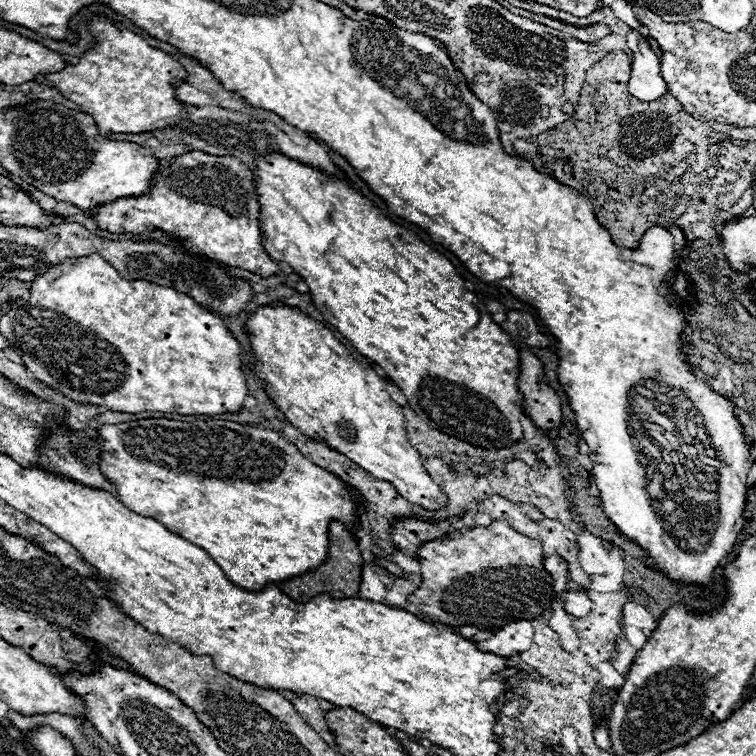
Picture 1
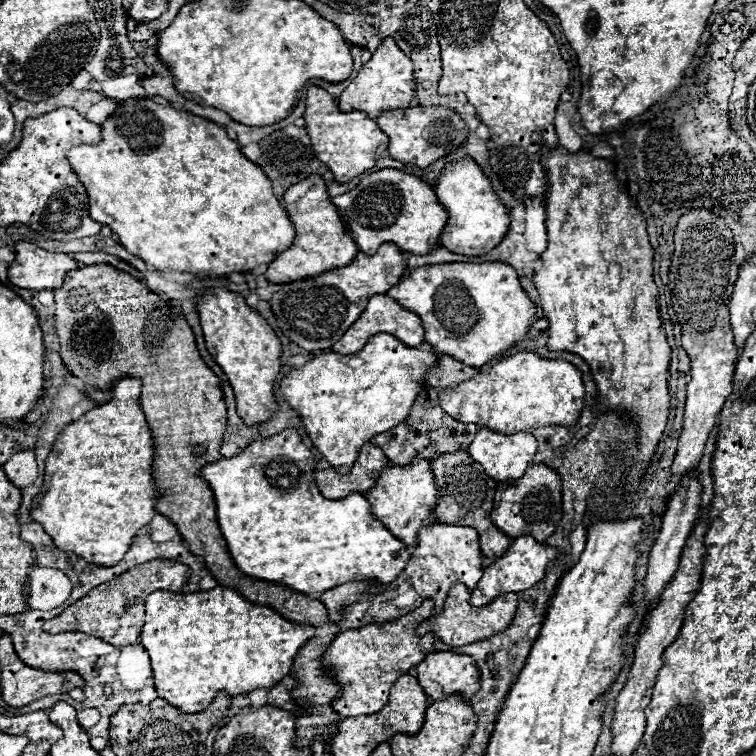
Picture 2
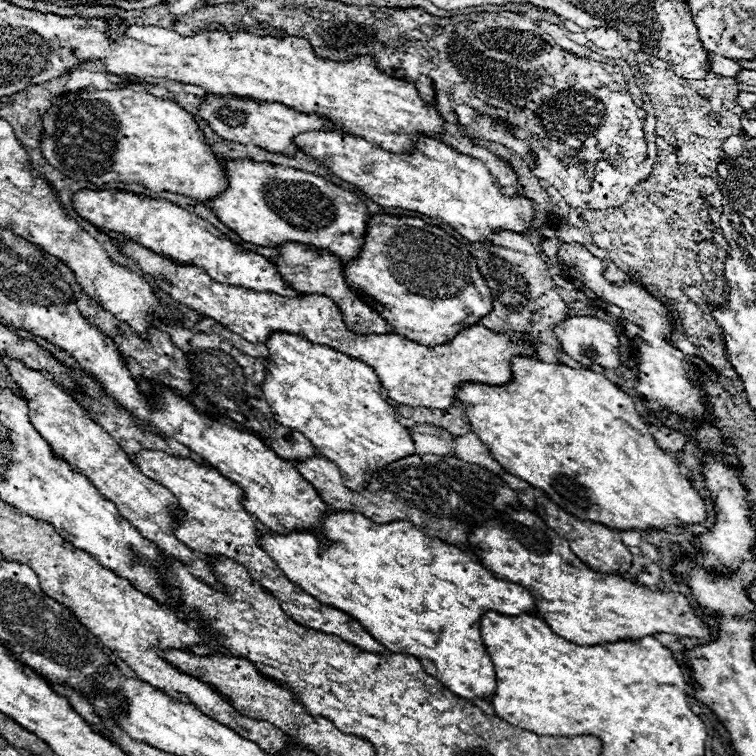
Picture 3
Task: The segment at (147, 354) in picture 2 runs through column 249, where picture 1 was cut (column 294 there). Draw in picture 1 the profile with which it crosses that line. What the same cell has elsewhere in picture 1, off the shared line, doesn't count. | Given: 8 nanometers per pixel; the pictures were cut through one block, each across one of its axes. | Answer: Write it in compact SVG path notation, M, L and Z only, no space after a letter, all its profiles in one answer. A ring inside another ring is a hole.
M332 520L328 524L328 556L326 556L326 560L318 568L312 568L300 576L292 576L292 578L280 582L280 588L294 602L308 602L316 594L330 594L334 598L356 598L360 580L362 580L362 556L358 550L358 540L354 538L354 534L348 530L346 524L342 524L340 520ZM334 582L354 582L354 584L334 584Z

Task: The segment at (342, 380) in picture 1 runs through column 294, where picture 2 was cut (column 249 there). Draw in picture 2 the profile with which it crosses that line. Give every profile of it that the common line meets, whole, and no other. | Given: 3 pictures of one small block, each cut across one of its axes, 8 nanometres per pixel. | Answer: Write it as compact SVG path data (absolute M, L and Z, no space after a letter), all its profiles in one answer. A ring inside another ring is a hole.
M208 288L204 294L200 294L198 312L208 352L224 370L234 388L238 416L246 424L260 424L260 420L270 420L278 408L274 396L274 380L280 374L280 338L274 334L268 322L246 304L240 294L228 292L224 288Z

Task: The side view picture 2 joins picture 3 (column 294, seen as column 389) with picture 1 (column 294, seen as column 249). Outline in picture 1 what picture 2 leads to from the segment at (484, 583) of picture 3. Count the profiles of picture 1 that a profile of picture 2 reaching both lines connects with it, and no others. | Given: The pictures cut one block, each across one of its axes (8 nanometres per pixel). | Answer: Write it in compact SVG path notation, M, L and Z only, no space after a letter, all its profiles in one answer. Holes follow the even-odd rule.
M144 418L134 422L122 422L122 424L104 424L98 428L100 436L100 470L108 480L112 480L112 490L116 492L116 498L130 508L132 512L140 516L156 518L164 528L170 532L176 532L178 536L184 536L186 540L192 540L192 544L200 544L224 568L224 574L240 588L244 590L260 590L268 582L284 580L302 572L308 572L310 568L320 566L328 554L328 522L330 520L342 520L348 526L356 528L356 514L354 514L354 494L352 490L336 478L332 472L312 464L308 458L304 458L294 444L284 440L274 430L260 430L256 426L238 424L230 420L194 420L194 422L180 422L180 420L166 420L166 418Z

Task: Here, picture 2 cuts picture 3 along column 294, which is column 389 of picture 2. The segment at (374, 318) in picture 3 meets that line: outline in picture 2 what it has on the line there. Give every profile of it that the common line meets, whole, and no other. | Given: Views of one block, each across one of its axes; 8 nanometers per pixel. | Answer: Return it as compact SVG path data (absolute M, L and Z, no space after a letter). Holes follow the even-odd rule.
M382 244L374 256L358 254L352 264L324 272L316 280L310 278L282 284L280 292L276 292L270 300L278 328L304 350L316 352L332 348L332 344L344 336L348 324L352 324L352 320L356 320L356 316L360 316L360 312L368 306L368 300L394 288L406 268L408 264L400 248L394 244Z

